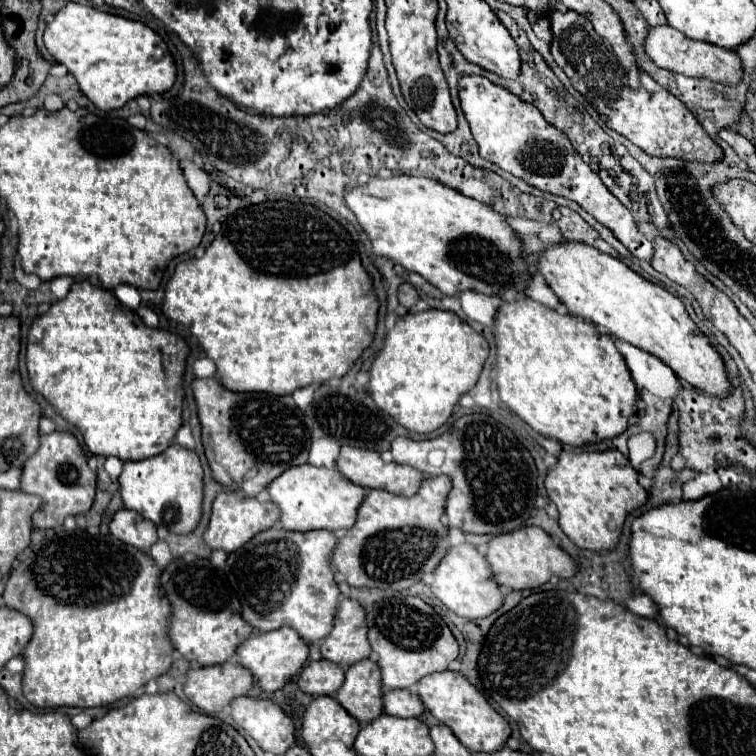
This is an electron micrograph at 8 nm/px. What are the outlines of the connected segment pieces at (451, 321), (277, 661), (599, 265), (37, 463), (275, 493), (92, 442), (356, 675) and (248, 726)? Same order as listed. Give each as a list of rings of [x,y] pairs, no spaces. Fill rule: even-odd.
[[[445,310],[409,312],[403,318],[397,318],[395,326],[387,332],[385,346],[371,366],[369,390],[371,396],[375,398],[375,404],[381,410],[387,410],[401,426],[419,434],[427,434],[437,430],[451,418],[459,398],[477,384],[487,356],[489,356],[487,340],[481,334],[477,334],[467,322],[463,322],[455,312]]]
[[[289,626],[265,634],[255,634],[237,650],[239,664],[247,666],[255,674],[255,680],[261,684],[265,692],[275,692],[283,688],[287,682],[291,682],[301,672],[307,658],[309,658],[309,644]]]
[[[565,242],[549,248],[537,262],[541,266],[539,272],[567,306],[569,314],[589,320],[603,332],[657,356],[683,382],[703,390],[705,394],[715,398],[727,398],[731,394],[731,382],[721,354],[689,318],[677,296],[645,280],[621,260],[577,242]]]
[[[51,432],[41,436],[39,450],[25,462],[21,476],[21,492],[43,498],[39,512],[33,516],[35,528],[57,528],[67,516],[85,514],[95,498],[97,474],[89,468],[87,456],[79,440],[71,432]]]
[[[313,464],[293,466],[285,470],[267,488],[271,500],[281,508],[281,524],[287,530],[307,532],[307,530],[349,530],[357,520],[357,510],[365,498],[365,488],[349,482],[339,470],[317,468]]]
[[[79,280],[73,284],[71,292],[67,294],[67,298],[63,300],[57,300],[49,312],[45,312],[43,316],[35,318],[33,326],[29,328],[29,334],[27,334],[27,370],[29,370],[29,380],[31,380],[31,386],[41,392],[49,404],[53,404],[59,414],[69,420],[71,424],[75,424],[81,434],[83,434],[83,440],[87,444],[87,448],[93,452],[93,454],[101,454],[101,456],[117,456],[121,460],[145,460],[145,458],[151,458],[151,456],[157,456],[157,454],[163,454],[163,450],[167,450],[167,446],[173,444],[173,438],[175,438],[175,432],[179,430],[179,426],[183,424],[181,416],[183,416],[183,400],[185,400],[185,390],[183,390],[183,374],[185,374],[185,364],[187,364],[187,356],[189,356],[189,344],[173,334],[173,332],[167,332],[167,330],[159,330],[159,328],[149,328],[143,324],[143,320],[139,318],[139,314],[127,306],[123,306],[119,302],[117,306],[117,298],[113,296],[111,290],[105,290],[105,288],[99,288],[99,286],[91,286],[87,280]]]
[[[369,658],[353,664],[345,672],[345,684],[337,692],[337,700],[361,724],[379,718],[383,714],[383,686],[379,664]]]
[[[241,696],[231,702],[231,716],[239,730],[257,740],[265,752],[283,754],[295,742],[295,724],[283,708],[271,700]]]

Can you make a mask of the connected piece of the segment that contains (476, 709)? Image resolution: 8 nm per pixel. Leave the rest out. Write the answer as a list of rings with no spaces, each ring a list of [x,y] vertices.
[[[435,672],[417,684],[417,692],[427,710],[443,724],[447,724],[459,742],[471,752],[497,752],[511,736],[509,722],[489,704],[477,686],[473,686],[461,672]]]

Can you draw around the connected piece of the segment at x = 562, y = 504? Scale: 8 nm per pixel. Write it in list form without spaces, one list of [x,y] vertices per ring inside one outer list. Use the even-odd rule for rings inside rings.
[[[607,450],[607,452],[563,452],[559,456],[557,466],[553,466],[545,478],[545,488],[551,498],[551,502],[557,504],[559,510],[559,526],[567,534],[567,538],[577,544],[583,550],[593,550],[593,552],[609,552],[615,550],[623,532],[623,524],[627,516],[641,508],[647,502],[647,490],[637,482],[639,472],[631,466],[629,458],[623,456],[617,450]]]

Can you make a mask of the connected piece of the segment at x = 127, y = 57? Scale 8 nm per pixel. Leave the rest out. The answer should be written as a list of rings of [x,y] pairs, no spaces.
[[[69,2],[45,30],[49,54],[69,68],[83,94],[101,110],[115,110],[137,96],[153,96],[171,90],[177,80],[175,60],[163,38],[149,26]]]

